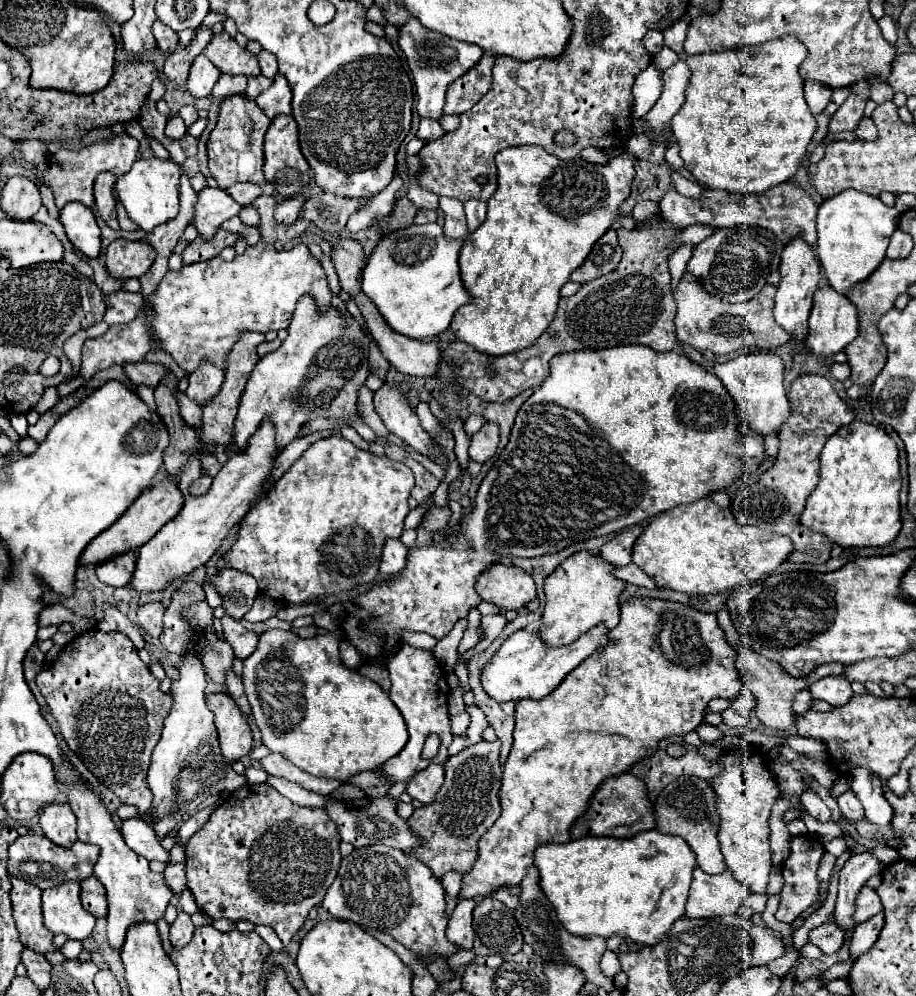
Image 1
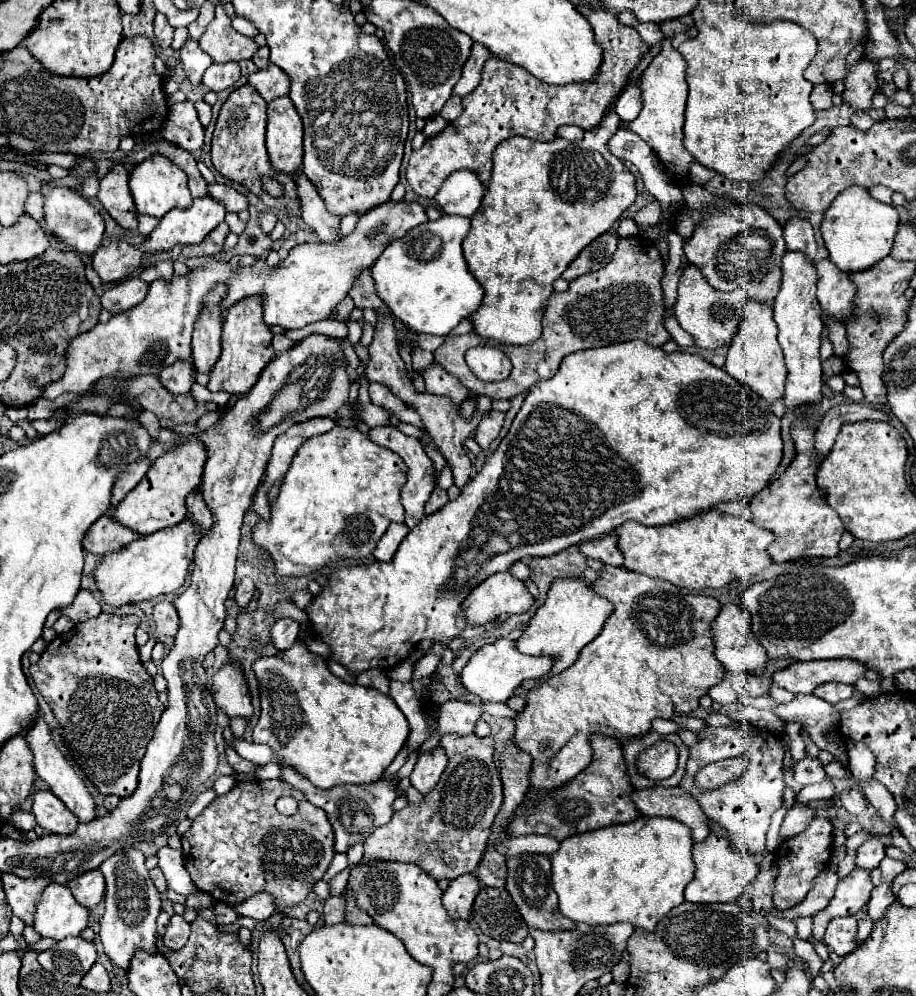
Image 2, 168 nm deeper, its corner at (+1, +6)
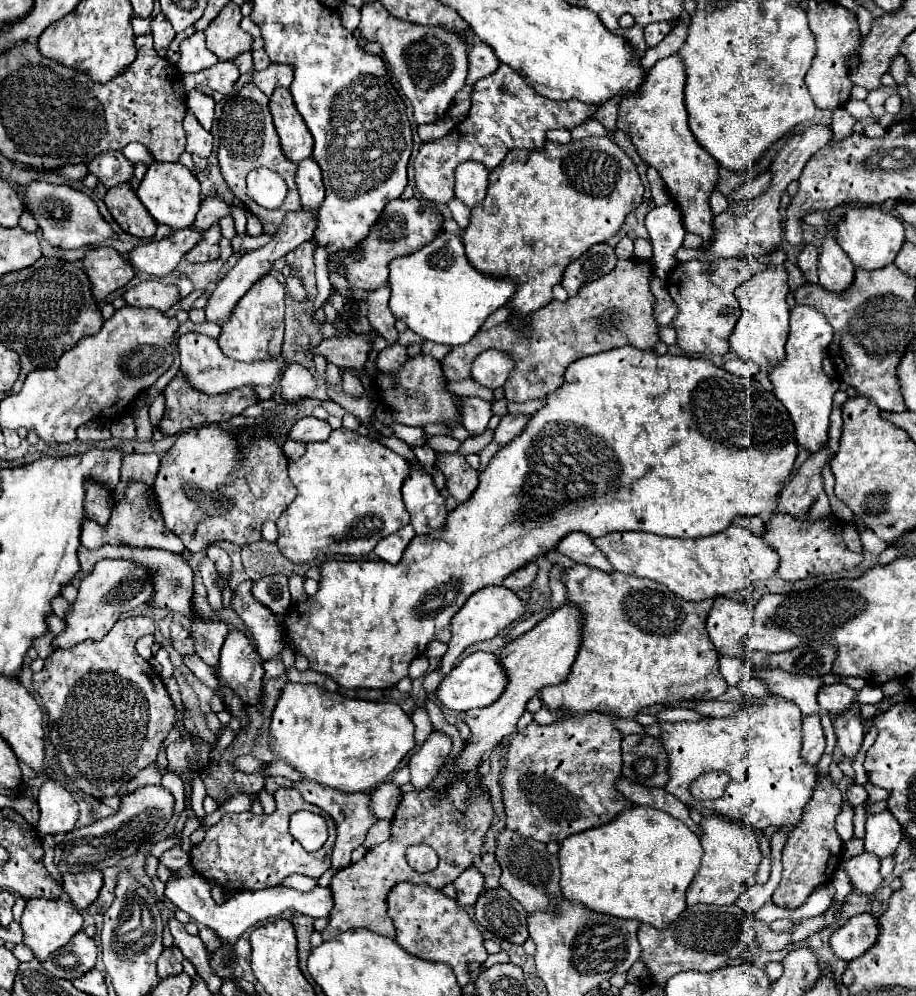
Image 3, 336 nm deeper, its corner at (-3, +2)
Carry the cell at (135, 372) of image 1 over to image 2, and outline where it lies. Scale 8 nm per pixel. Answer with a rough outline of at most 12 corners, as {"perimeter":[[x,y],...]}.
{"perimeter":[[175,362],[159,372],[171,394],[187,394],[193,380],[191,362]]}

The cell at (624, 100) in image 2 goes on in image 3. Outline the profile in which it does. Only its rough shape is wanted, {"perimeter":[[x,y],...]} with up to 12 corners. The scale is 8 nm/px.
{"perimeter":[[677,204],[653,208],[645,226],[655,274],[665,280],[685,236]]}

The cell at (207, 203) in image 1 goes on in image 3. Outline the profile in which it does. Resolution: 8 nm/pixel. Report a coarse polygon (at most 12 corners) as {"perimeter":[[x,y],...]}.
{"perimeter":[[201,232],[141,244],[129,252],[135,272],[167,276],[199,242]]}

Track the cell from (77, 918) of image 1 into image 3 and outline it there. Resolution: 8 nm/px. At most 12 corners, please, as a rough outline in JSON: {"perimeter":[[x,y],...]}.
{"perimeter":[[27,900],[23,944],[39,962],[83,926],[71,902]]}

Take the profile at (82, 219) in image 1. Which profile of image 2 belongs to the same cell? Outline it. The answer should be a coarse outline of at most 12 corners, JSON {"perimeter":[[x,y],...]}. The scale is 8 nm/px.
{"perimeter":[[43,184],[45,230],[79,254],[103,242],[105,222],[71,188]]}

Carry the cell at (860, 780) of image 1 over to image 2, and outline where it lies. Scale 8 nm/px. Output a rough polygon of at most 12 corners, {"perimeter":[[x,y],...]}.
{"perimeter":[[851,744],[853,778],[871,782],[875,758],[865,744]]}

